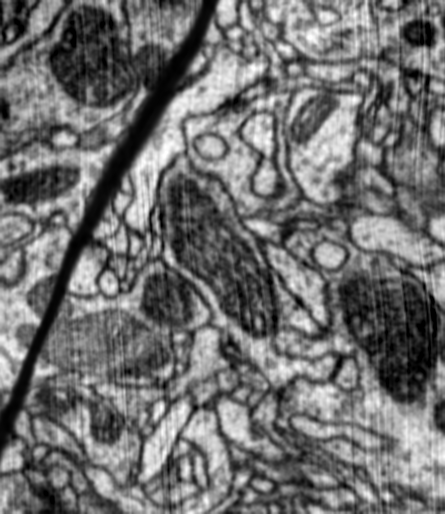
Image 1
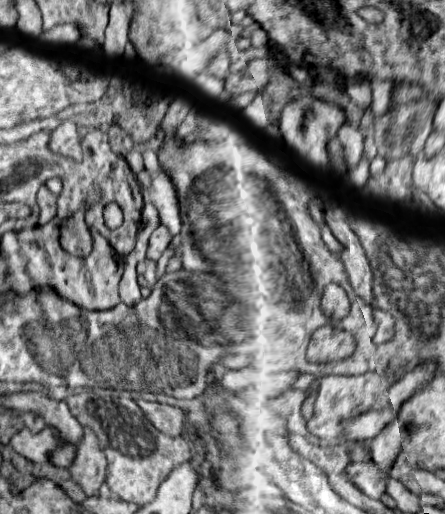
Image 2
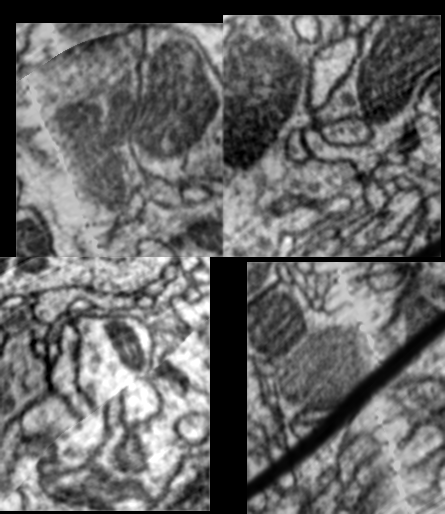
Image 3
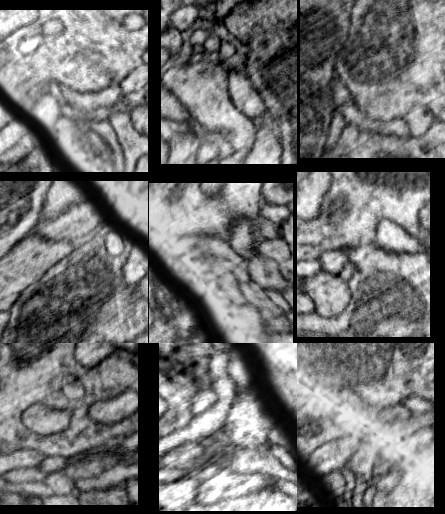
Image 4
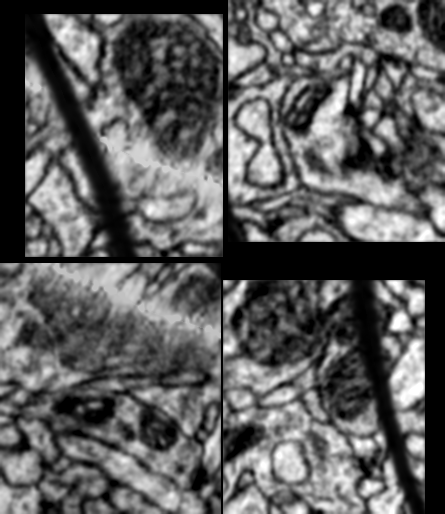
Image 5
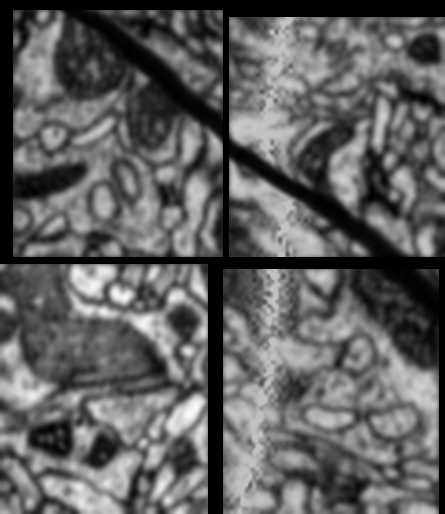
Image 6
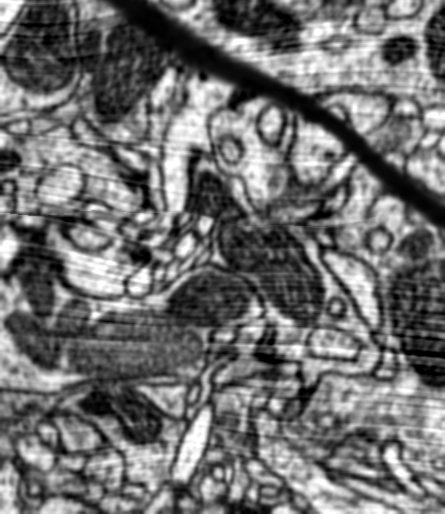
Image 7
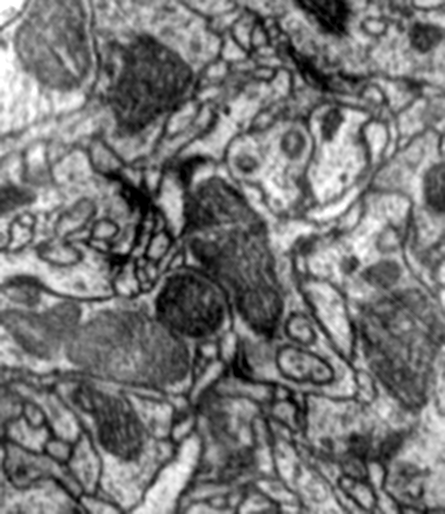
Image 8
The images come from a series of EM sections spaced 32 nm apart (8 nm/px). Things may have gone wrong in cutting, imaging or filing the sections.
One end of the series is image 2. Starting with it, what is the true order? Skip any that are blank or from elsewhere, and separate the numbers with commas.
2, 8, 7, 3, 1, 5, 6, 4

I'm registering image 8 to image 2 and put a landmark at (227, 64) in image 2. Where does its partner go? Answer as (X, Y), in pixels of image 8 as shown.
(250, 39)

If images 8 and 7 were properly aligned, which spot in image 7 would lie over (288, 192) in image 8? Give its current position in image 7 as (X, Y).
(267, 180)

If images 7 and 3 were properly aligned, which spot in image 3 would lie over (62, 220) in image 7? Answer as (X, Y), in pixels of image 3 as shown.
(413, 267)

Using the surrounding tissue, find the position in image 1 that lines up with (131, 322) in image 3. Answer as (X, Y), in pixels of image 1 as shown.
(308, 93)

